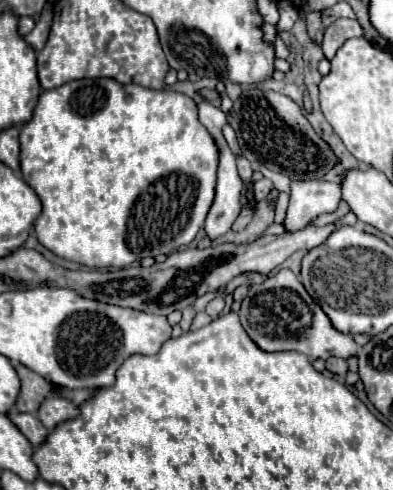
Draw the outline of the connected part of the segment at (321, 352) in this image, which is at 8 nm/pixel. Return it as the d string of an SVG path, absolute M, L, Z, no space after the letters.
M282 269L258 285L250 285L238 315L242 327L262 351L300 351L310 361L320 357L348 359L350 355L358 353L354 339L332 327L326 313L320 309L320 305L314 303L314 299L290 269Z

